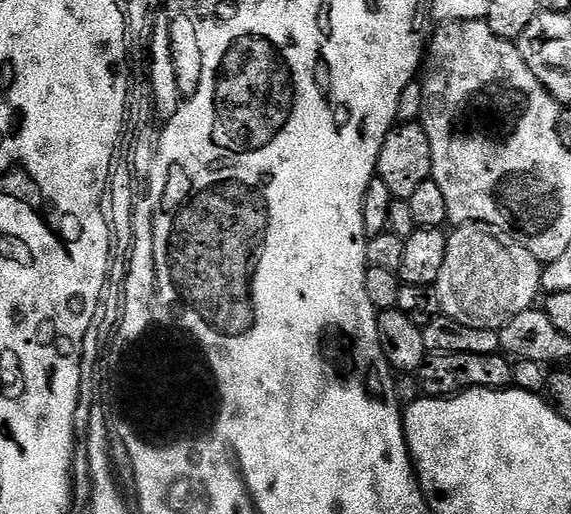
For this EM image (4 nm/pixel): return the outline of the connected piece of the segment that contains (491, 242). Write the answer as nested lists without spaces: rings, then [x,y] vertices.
[[[464,223],[454,230],[448,234],[445,265],[434,285],[442,314],[453,317],[453,321],[461,321],[461,325],[469,325],[469,329],[498,331],[513,321],[517,313],[532,310],[536,306],[543,285],[543,267],[539,259],[525,249],[525,245],[518,243],[505,229],[497,229],[497,225],[488,223]]]

